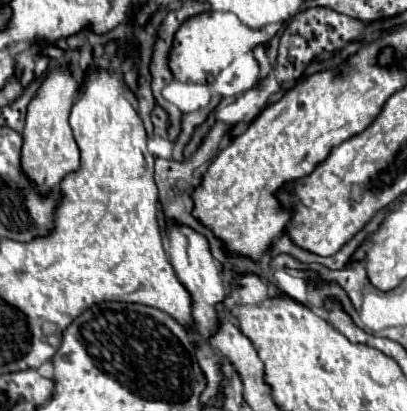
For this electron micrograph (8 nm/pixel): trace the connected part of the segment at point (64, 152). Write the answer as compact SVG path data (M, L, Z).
M58 69L46 77L38 95L28 105L26 127L22 131L22 173L30 177L30 181L42 195L50 195L60 185L62 177L66 177L66 173L72 173L80 165L80 151L68 125L70 109L76 97L78 87L74 77L66 69Z

